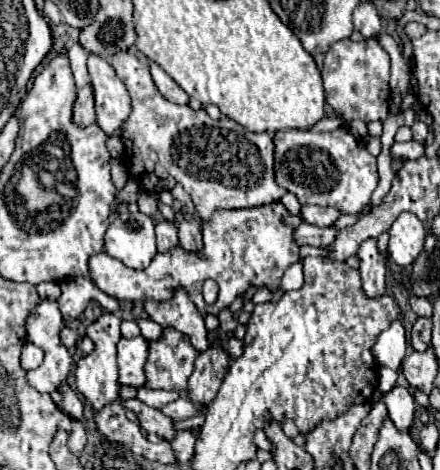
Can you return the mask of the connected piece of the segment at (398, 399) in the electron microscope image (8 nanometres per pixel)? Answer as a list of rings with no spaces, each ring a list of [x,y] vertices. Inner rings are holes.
[[[394,385],[390,391],[382,393],[380,399],[386,403],[388,417],[398,427],[398,431],[410,431],[414,427],[418,405],[410,389],[402,385]]]

